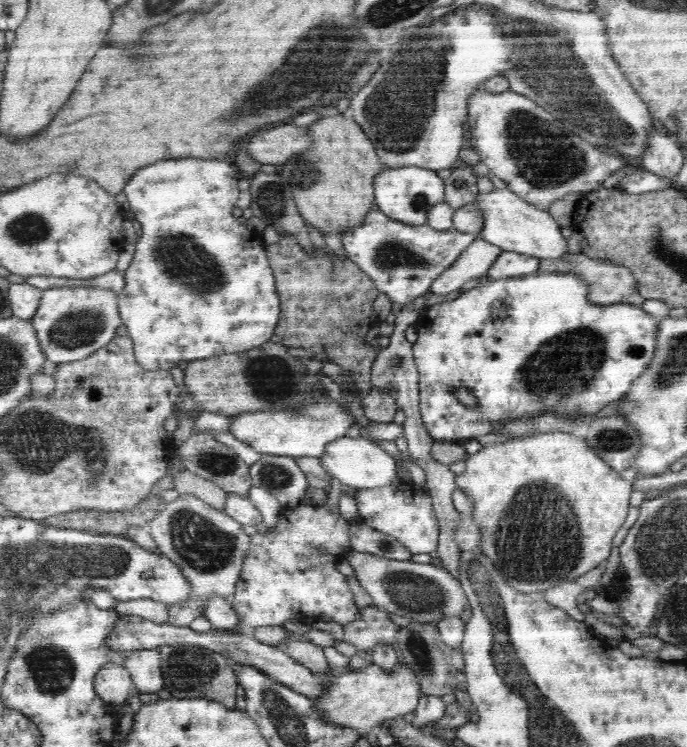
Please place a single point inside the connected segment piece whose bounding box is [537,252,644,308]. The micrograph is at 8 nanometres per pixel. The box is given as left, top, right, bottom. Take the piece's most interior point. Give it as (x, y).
(608, 284)

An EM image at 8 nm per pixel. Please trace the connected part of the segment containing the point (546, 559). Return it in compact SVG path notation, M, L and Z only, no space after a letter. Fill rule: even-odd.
M562 432L515 438L503 444L486 446L470 455L464 463L466 470L457 476L455 484L471 500L472 519L482 535L478 552L491 560L492 566L514 591L543 593L552 586L576 582L582 574L607 562L616 532L628 516L633 484L625 482L618 472L607 467L587 447L586 438L580 439ZM532 548L538 550L538 554L524 554Z

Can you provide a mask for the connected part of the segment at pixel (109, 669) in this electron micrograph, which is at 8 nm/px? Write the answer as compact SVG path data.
M110 663L97 672L94 689L106 703L122 704L135 690L135 684L126 667Z

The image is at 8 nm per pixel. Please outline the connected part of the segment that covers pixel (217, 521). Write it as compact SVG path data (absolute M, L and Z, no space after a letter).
M176 494L166 499L148 524L151 535L160 552L182 569L192 585L192 596L188 606L168 607L167 623L171 627L189 627L195 618L200 618L200 603L212 593L232 600L235 584L242 572L243 558L250 549L250 535L242 525L224 511L210 510L210 505L196 495Z

